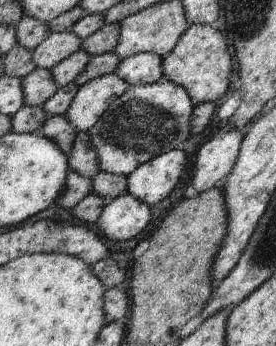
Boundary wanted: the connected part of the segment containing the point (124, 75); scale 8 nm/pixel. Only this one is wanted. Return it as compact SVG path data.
M138 53L121 59L116 73L129 85L147 85L163 77L162 58L154 53Z

